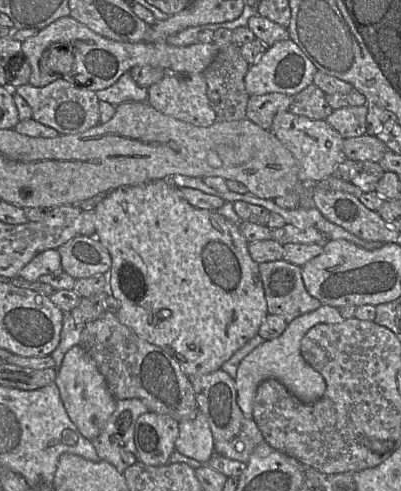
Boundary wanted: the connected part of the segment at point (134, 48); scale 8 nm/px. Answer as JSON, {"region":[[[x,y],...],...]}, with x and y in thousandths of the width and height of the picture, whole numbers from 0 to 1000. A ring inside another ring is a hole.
{"region":[[[160,33],[90,65],[52,88],[52,112],[77,136],[72,171],[110,177],[157,161],[200,179],[244,185],[282,173],[302,153],[337,134],[401,136],[419,149],[506,149],[544,106],[531,88],[489,86],[469,94],[434,94],[416,86],[294,86],[257,75],[177,33]],[[162,94],[182,96],[182,132],[175,147],[142,149],[140,114]],[[107,108],[107,122],[92,122]]]}

